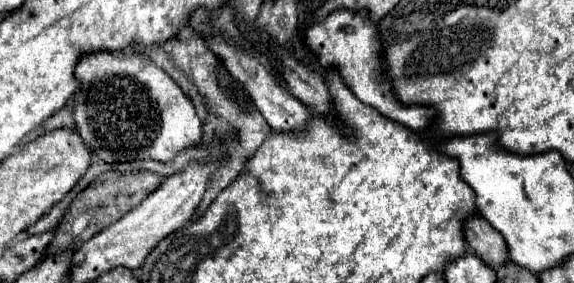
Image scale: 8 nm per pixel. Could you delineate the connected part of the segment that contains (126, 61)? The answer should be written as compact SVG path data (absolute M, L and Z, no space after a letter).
M138 52L84 54L76 66L76 78L80 80L80 88L74 96L74 108L72 108L74 126L76 126L76 132L82 136L82 140L90 146L90 150L100 160L108 164L134 162L134 160L170 162L182 150L200 146L204 130L194 104L182 92L182 88L144 54L138 54Z

